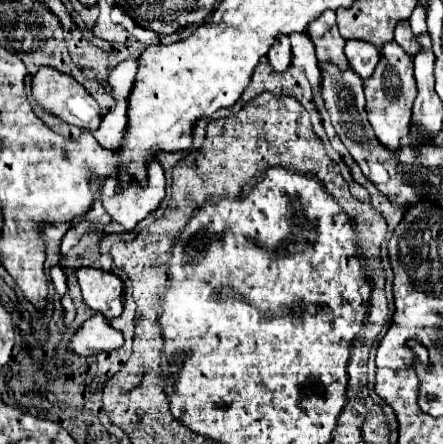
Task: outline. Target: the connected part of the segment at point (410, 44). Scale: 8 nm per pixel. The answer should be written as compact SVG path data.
M408 20L396 28L394 40L404 48L404 52L406 52L410 58L414 58L414 54L418 54L418 42L416 42L416 38L414 38L410 26L408 26Z

